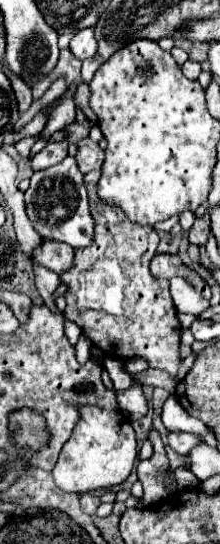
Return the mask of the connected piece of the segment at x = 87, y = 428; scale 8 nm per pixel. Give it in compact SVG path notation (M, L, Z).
M95 405L79 407L79 421L63 445L57 465L53 467L55 485L69 493L89 493L121 485L133 471L137 457L135 431L121 411L101 409Z

